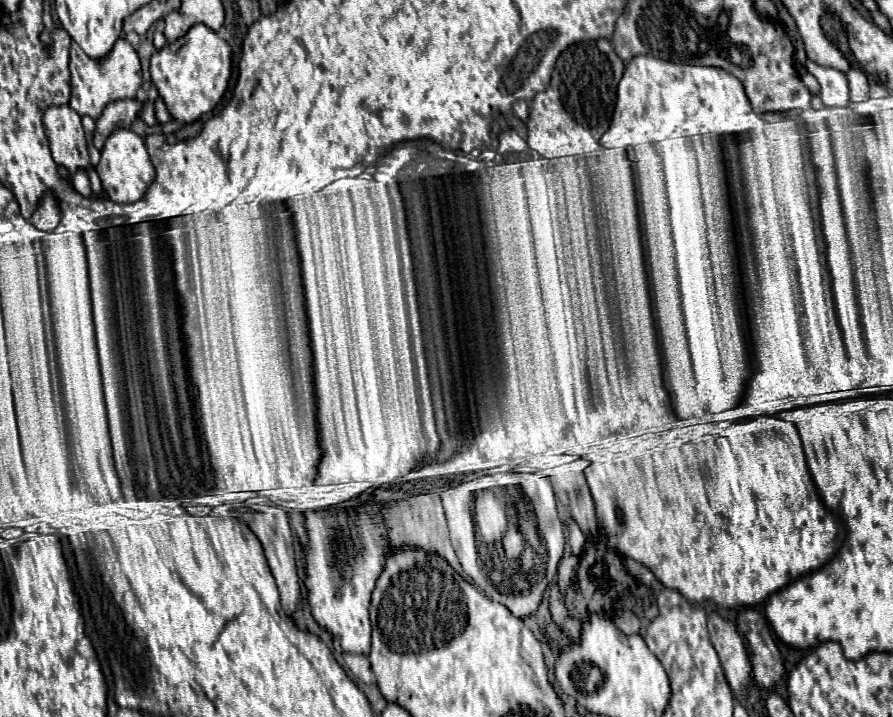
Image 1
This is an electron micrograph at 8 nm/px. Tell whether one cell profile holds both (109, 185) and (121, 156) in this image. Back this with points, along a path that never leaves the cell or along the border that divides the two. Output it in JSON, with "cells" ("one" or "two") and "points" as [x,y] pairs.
{"cells":"one","points":[[114,171]]}

